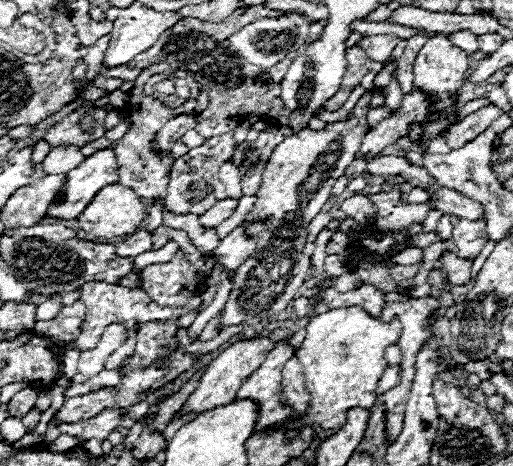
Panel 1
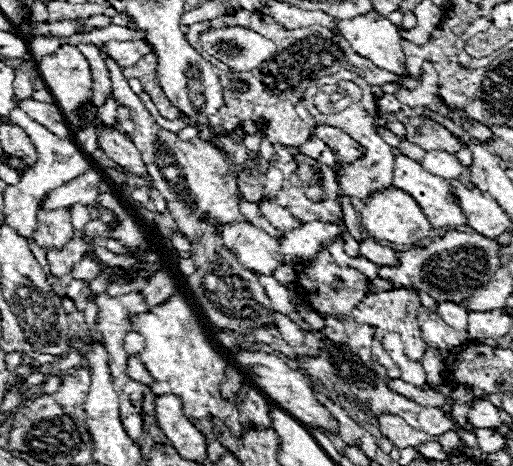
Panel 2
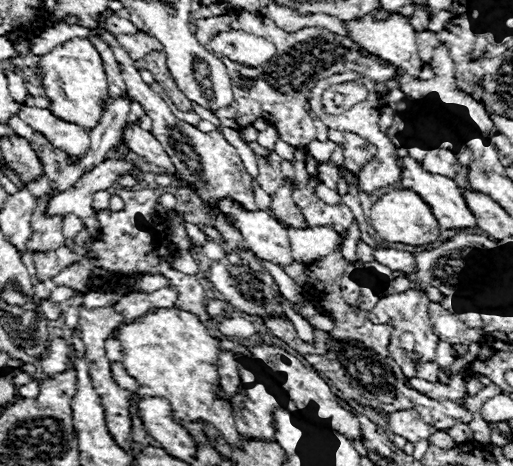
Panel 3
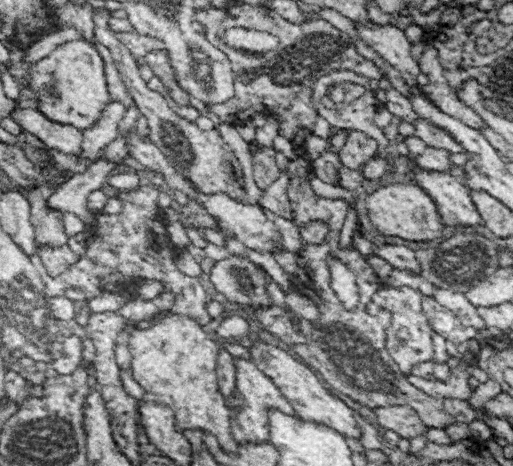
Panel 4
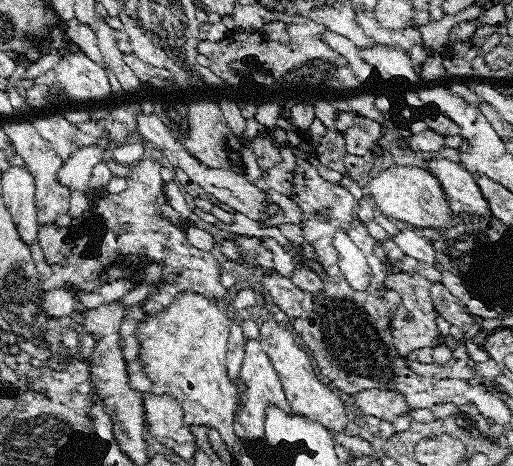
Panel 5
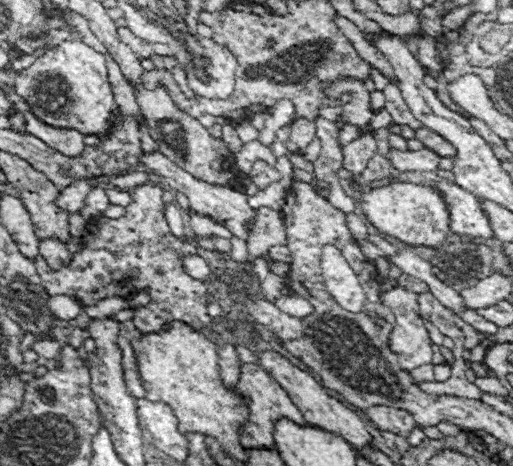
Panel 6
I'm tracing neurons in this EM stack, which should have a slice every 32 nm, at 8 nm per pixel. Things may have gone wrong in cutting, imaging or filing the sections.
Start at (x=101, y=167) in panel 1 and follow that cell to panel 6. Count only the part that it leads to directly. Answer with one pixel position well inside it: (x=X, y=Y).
(x=467, y=218)

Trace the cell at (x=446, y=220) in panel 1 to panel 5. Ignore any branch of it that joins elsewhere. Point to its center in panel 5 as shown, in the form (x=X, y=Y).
(x=79, y=205)

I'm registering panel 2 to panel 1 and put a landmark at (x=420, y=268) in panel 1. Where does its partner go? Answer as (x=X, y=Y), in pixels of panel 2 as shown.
(x=103, y=259)

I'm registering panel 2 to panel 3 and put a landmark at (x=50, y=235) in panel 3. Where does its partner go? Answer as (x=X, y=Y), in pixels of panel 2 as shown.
(x=59, y=226)

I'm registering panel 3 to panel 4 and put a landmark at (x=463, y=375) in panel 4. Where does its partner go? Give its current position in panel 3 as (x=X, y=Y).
(x=464, y=377)

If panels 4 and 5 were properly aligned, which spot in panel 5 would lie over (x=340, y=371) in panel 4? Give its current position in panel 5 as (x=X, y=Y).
(x=334, y=353)

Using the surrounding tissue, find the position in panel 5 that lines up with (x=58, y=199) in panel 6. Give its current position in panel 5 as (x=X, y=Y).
(x=64, y=173)

